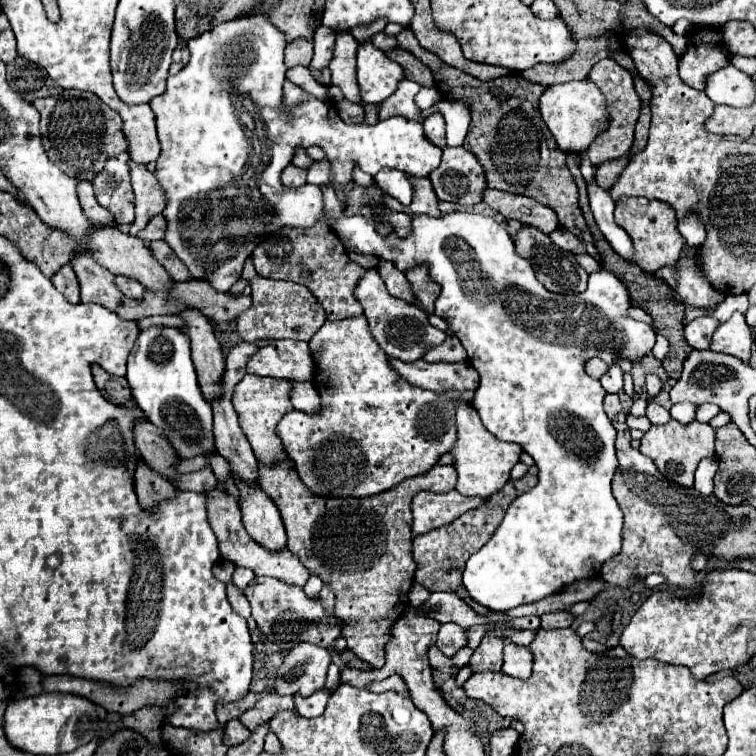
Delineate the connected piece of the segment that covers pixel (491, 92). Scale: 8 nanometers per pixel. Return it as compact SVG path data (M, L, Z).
M403 29L397 35L397 41L399 41L399 47L411 51L417 59L421 59L431 69L435 77L435 85L443 99L463 99L471 105L473 121L463 147L475 153L475 157L485 167L487 185L491 189L531 197L537 203L551 207L557 213L561 227L577 235L577 239L583 241L587 253L601 263L601 255L593 245L591 231L579 209L577 185L565 165L565 153L557 149L557 143L553 141L553 135L549 133L537 109L537 101L547 87L545 85L539 87L537 83L523 79L519 73L509 73L495 81L479 81L455 67L445 65L439 57L423 49L419 41L413 37L411 29Z

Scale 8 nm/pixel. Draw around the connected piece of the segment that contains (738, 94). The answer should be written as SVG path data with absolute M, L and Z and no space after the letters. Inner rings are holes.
M729 65L709 75L705 93L717 105L745 107L755 101L755 83L749 75L743 75L741 71Z

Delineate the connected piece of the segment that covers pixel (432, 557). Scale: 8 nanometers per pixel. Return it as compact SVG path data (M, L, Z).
M525 475L523 479L519 481L507 481L507 485L497 491L495 495L491 495L485 505L477 507L477 509L471 509L467 513L463 513L459 519L455 519L453 523L445 525L445 527L439 527L439 529L433 529L425 535L419 535L415 541L413 541L413 559L417 563L417 571L415 571L415 581L421 583L427 591L449 591L449 593L457 593L471 609L475 609L477 613L485 615L487 609L483 605L477 605L477 601L473 601L467 593L467 589L463 587L463 581L461 581L461 573L465 569L465 561L485 545L485 541L489 541L489 537L493 537L493 533L497 531L497 525L503 521L509 505L515 501L517 495L533 489L537 485L537 477L535 475Z

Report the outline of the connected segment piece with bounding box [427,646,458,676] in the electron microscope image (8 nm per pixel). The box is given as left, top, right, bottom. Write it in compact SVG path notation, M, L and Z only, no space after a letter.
M431 646L427 652L427 657L432 669L437 670L441 673L449 673L452 676L456 676L456 671L451 658L446 657L439 651L436 646Z

